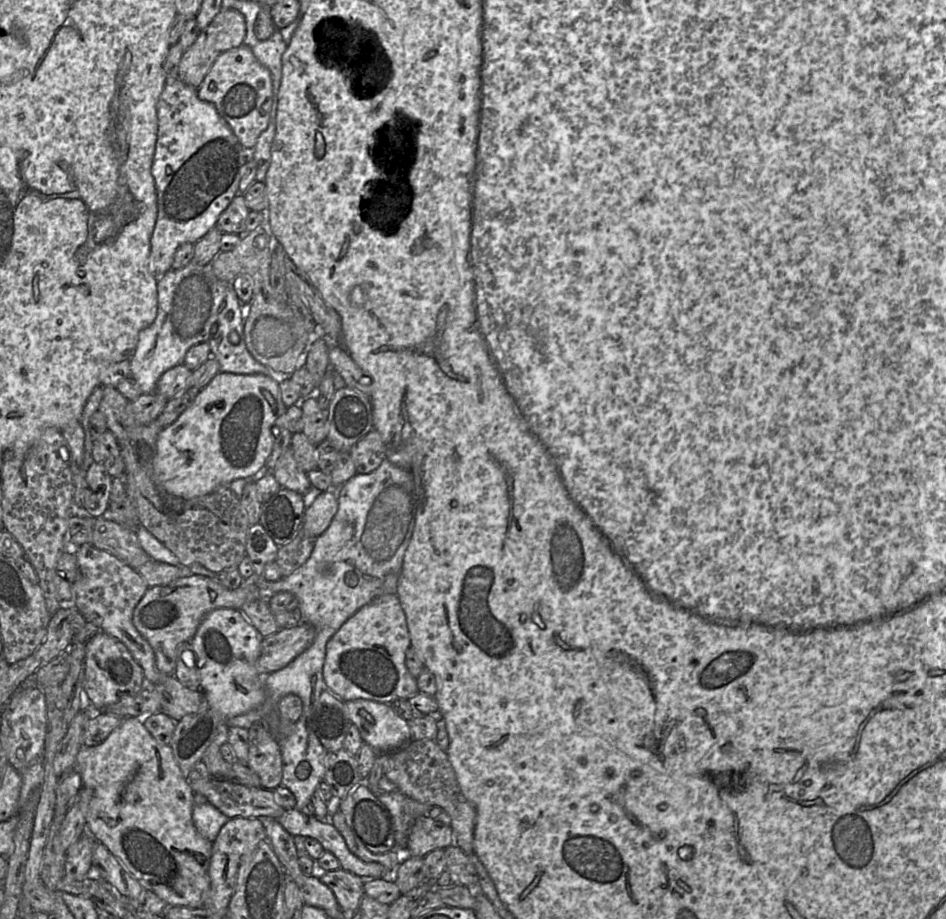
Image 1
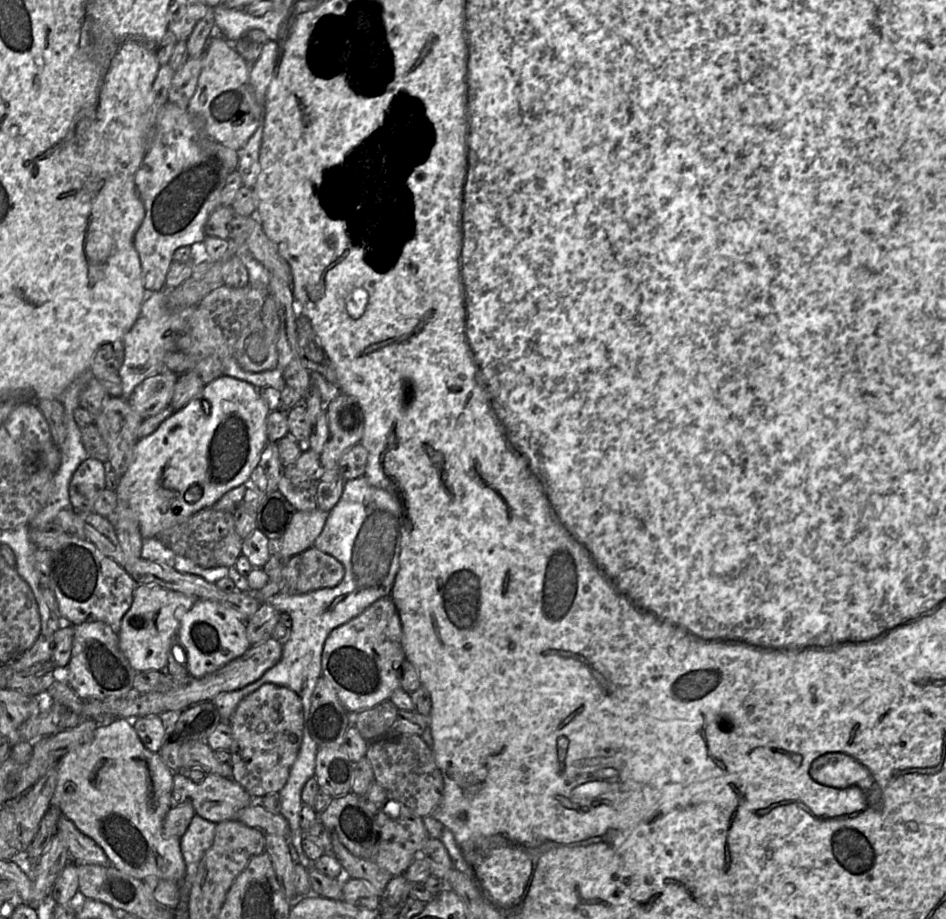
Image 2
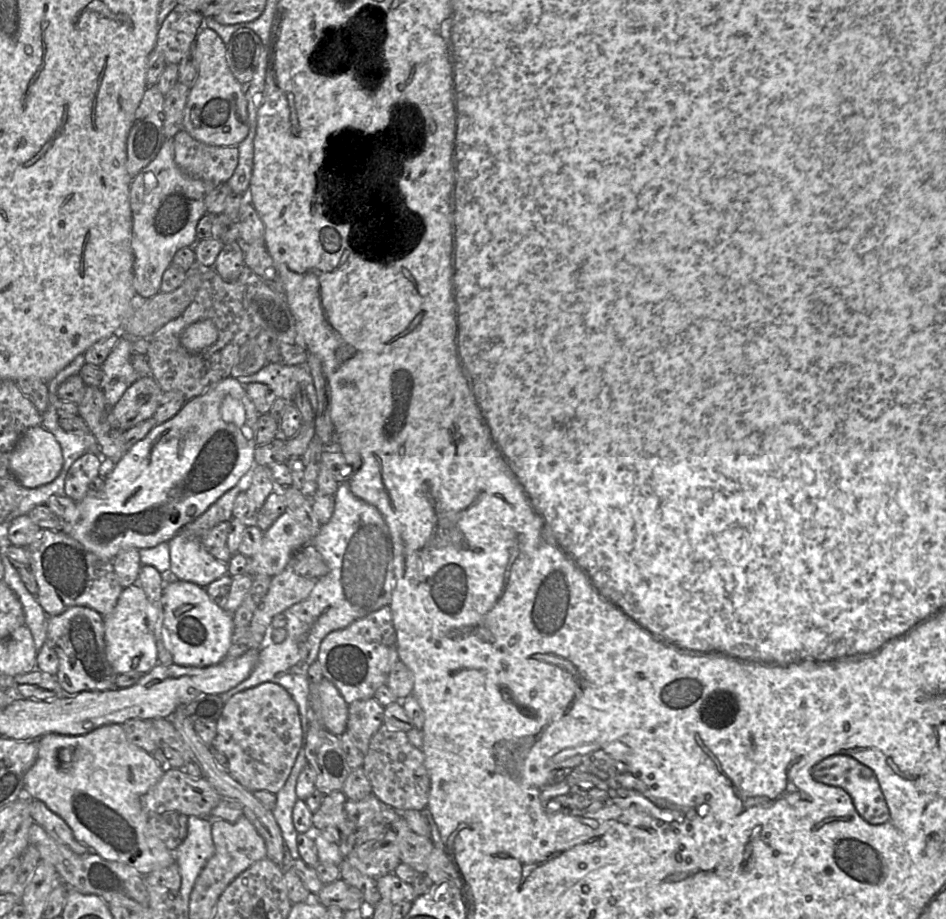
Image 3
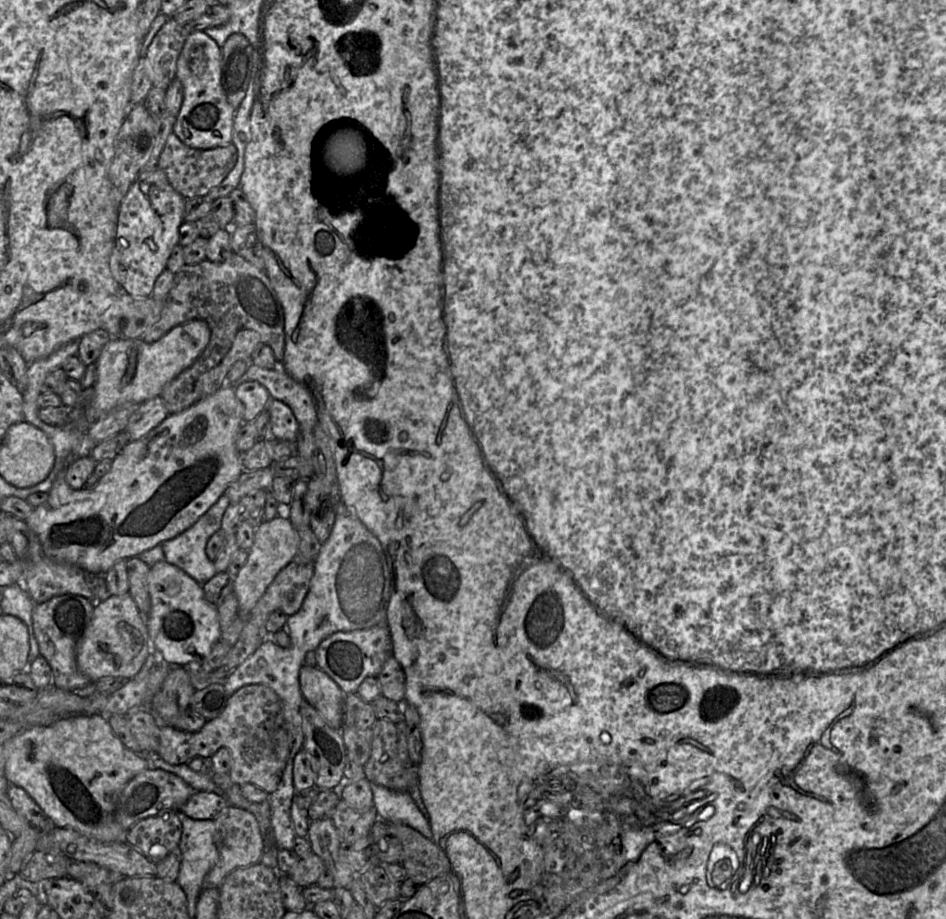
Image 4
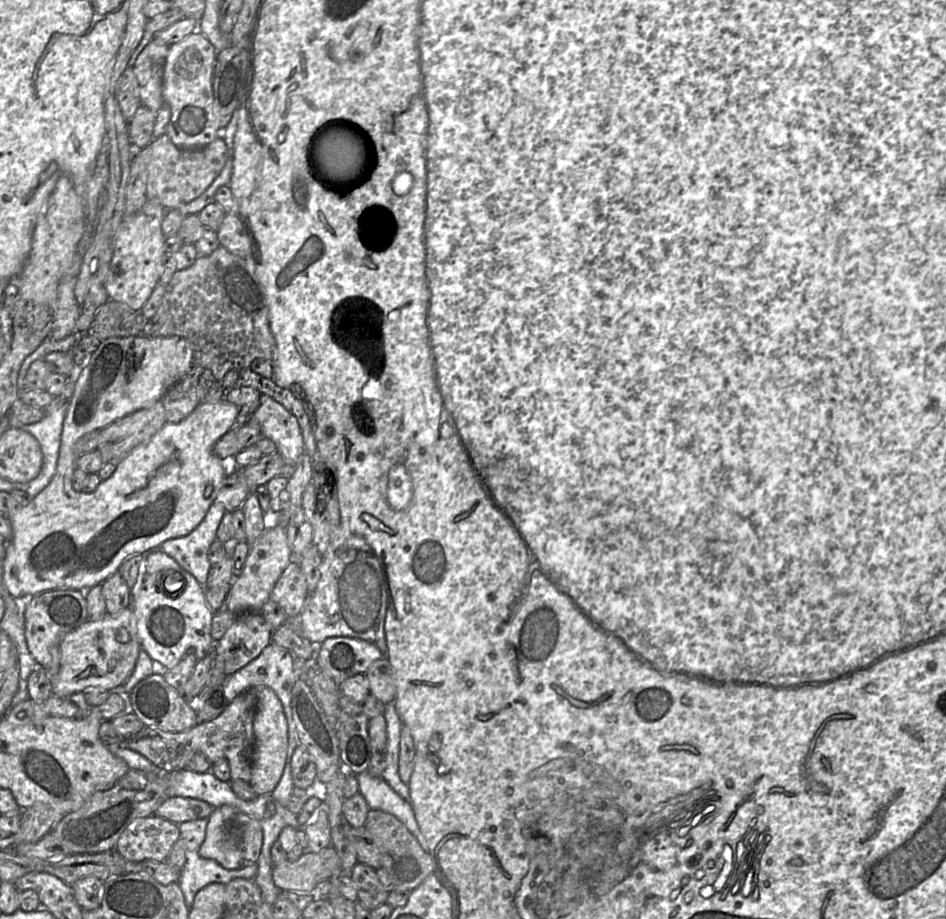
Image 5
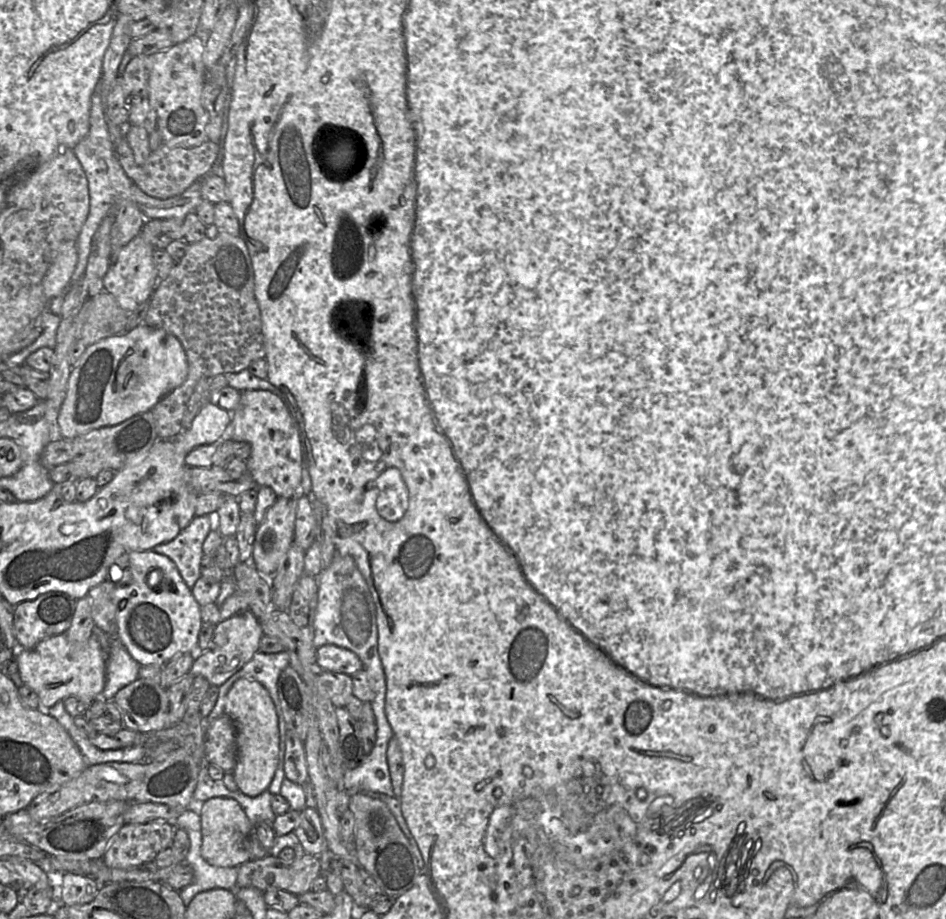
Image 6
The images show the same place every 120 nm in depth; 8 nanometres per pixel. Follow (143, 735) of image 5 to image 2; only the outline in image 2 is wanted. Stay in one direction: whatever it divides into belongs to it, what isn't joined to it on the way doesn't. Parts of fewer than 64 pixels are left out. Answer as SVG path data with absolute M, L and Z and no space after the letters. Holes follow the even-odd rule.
M263 684L241 700L227 724L232 730L232 744L229 748L232 780L240 784L254 800L279 792L287 782L302 740L303 710L298 695L286 687Z

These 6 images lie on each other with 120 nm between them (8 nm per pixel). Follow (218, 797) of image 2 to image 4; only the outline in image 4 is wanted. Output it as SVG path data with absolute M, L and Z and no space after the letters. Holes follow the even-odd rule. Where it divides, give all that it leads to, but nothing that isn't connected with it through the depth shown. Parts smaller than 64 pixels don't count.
M145 769L132 778L119 794L115 818L126 830L131 828L138 821L156 815L162 810L179 809L195 794L194 790L181 777L162 769Z

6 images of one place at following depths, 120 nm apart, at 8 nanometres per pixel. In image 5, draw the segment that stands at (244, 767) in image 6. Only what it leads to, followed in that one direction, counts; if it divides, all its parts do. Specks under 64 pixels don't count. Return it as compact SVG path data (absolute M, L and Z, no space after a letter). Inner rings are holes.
M255 686L250 690L254 690L257 696L257 707L253 723L254 730L254 748L252 752L252 766L251 766L251 778L249 784L259 795L273 792L275 786L281 779L283 770L285 767L287 749L288 749L288 724L287 719L282 707L282 703L275 694L275 692L267 686Z

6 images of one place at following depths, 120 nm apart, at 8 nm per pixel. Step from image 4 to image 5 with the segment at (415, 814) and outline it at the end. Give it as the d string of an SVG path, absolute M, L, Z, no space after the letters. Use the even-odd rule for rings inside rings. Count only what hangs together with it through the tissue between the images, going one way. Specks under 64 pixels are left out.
M367 770L356 774L359 792L370 809L382 810L394 815L415 836L421 847L428 852L411 804L396 793L382 778L373 777Z

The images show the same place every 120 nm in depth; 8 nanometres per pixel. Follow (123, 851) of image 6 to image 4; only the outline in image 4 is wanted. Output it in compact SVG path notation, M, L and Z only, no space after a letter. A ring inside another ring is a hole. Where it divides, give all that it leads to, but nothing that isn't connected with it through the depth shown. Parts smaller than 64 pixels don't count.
M166 809L129 828L126 843L158 863L179 846L182 830L179 812Z

